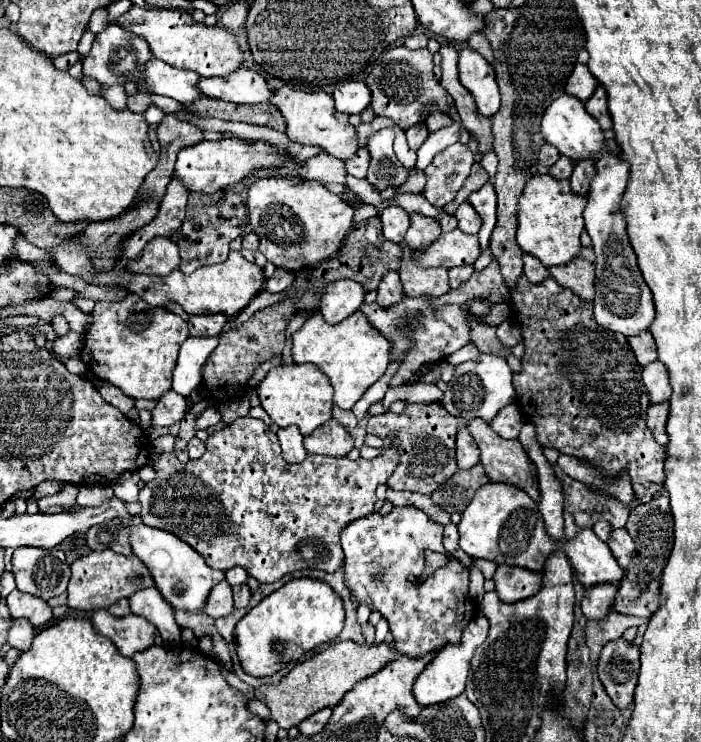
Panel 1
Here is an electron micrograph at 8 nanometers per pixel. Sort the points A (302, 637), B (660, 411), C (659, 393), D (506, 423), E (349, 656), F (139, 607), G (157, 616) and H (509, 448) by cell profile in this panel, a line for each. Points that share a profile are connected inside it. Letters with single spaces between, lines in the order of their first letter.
A
B
C
D
E
F G
H

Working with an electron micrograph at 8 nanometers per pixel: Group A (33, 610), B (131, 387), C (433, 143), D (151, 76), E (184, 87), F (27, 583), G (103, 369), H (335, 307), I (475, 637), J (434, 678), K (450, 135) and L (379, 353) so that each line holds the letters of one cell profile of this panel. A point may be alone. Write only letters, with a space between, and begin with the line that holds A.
A
B G
C K
D E
F
H
I J
L

